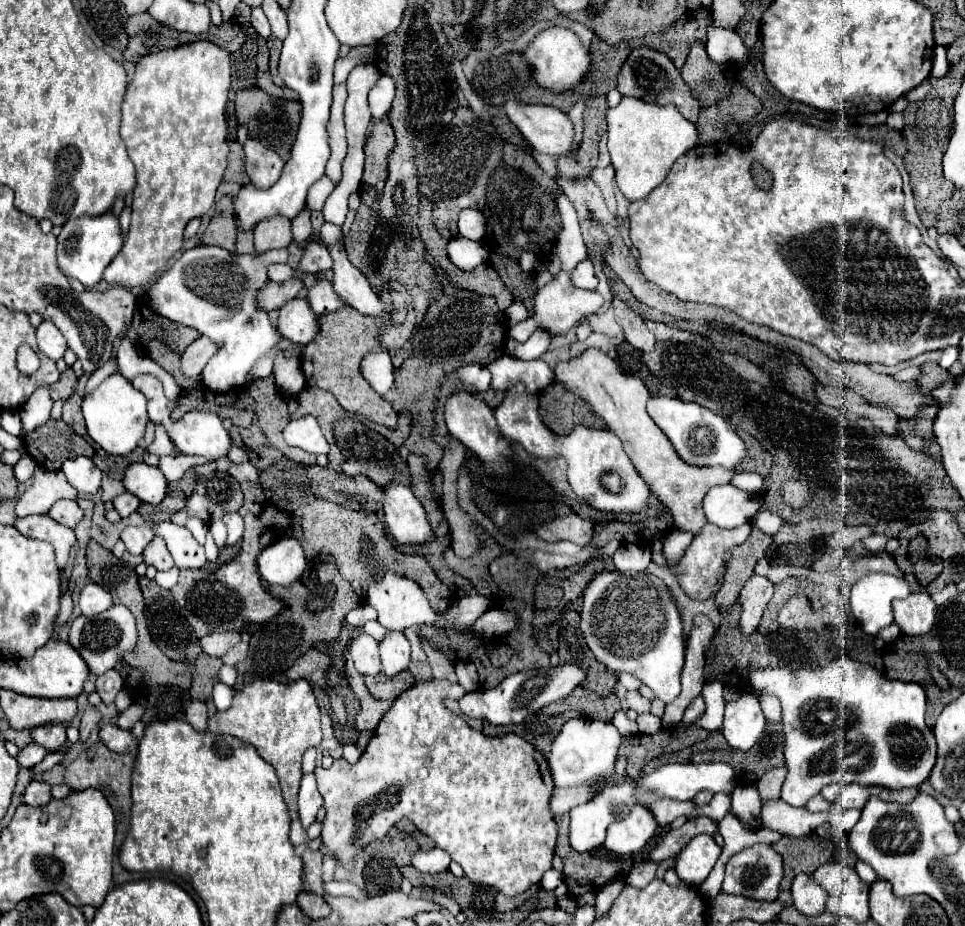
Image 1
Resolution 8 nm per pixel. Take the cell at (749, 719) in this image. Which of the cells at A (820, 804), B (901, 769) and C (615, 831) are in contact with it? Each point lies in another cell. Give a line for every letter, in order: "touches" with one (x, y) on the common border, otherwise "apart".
A: apart
B: touches (752, 695)
C: apart

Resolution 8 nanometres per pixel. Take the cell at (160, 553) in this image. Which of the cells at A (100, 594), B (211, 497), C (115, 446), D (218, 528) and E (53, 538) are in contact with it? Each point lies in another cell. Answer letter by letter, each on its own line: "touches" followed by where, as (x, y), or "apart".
A: apart
B: apart
C: apart
D: apart
E: apart

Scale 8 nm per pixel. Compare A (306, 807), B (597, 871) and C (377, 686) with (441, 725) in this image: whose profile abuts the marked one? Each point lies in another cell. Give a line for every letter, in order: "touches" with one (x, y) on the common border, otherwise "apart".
A: touches (318, 788)
B: touches (557, 834)
C: touches (403, 691)

